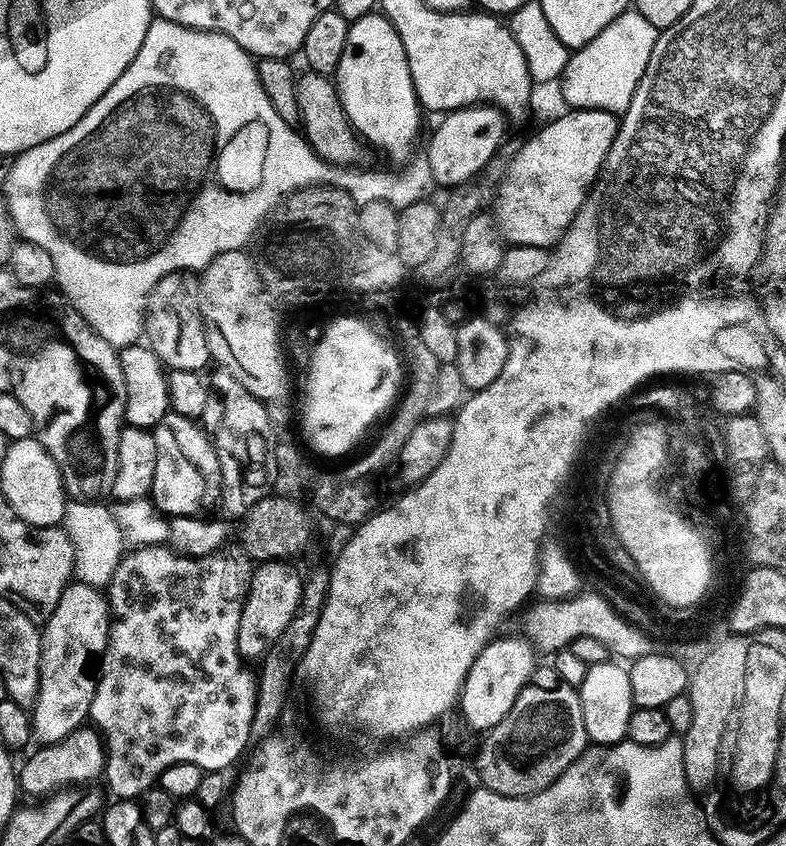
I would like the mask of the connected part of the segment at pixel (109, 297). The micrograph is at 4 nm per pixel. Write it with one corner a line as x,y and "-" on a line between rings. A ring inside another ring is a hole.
159,18
153,19
150,30
141,43
141,49
130,62
130,66
78,124
66,134
24,153
15,161
14,184
20,187
21,194
28,199
28,208
32,211
31,243
42,246
42,250
50,250
50,254
54,254
59,279
65,280
76,291
75,299
82,305
83,311
99,325
103,335
117,346
130,346
130,338
140,336
138,330
146,330
146,321
143,320
140,310
150,310
150,308
142,308
142,304
150,304
150,302
142,298
144,294
152,296
160,282
170,279
172,274
178,272
200,274
196,272
206,271
215,260
220,260
223,256
235,257
240,254
235,252
240,252
255,242
256,235
264,228
264,223
275,214
276,207
287,196
292,196
295,192
303,194
324,185
348,192
354,198
354,202
361,206
380,204
376,206
388,205
396,210
405,210
404,208
412,210
423,205
427,201
424,199
431,194
432,188
434,189
432,172
426,166
416,169
414,176
394,176
384,172
360,172
364,170
336,168
333,164
325,164
323,158
309,146
303,135
292,131
294,131
293,127
276,113
270,98
261,88
258,68
253,57
244,52
242,46
238,46
238,42
217,32
195,32
172,22
-
78,248
132,248
132,252
116,254
116,264
108,266
92,260
90,254
82,254

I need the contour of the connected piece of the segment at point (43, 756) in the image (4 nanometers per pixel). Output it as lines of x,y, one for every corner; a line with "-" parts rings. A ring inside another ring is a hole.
91,726
78,729
70,738
57,744
45,744
18,772
18,788
21,793
29,796
29,801
40,802
67,789
79,789
79,784
92,786
104,774
104,738

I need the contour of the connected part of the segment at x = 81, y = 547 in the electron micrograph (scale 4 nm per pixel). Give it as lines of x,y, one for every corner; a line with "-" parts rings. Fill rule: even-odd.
71,501
64,512
62,525
71,545
74,546
76,558
73,575
81,583
92,588
105,589
111,584
118,566
126,555
126,534
116,520
115,513
103,503
78,503

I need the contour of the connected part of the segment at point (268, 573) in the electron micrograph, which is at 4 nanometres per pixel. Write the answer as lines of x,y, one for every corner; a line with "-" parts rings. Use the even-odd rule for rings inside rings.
264,562
253,571
252,585
242,610
242,626
238,634
240,655
245,661
263,661
282,638
282,634
286,634
290,622
294,622
294,614
298,614
298,606
302,602
305,577
299,576
292,567
288,562

